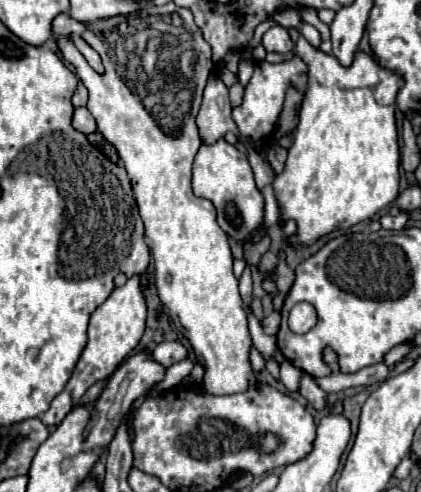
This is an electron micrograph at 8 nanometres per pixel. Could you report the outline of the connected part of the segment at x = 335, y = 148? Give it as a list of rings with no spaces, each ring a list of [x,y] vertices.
[[[305,37],[297,39],[295,53],[309,69],[309,87],[285,169],[275,177],[273,189],[283,209],[283,221],[297,221],[297,233],[291,241],[311,245],[321,235],[347,229],[395,203],[399,195],[395,99],[403,77],[381,67],[365,51],[357,51],[353,63],[343,67],[335,55],[311,47]]]

